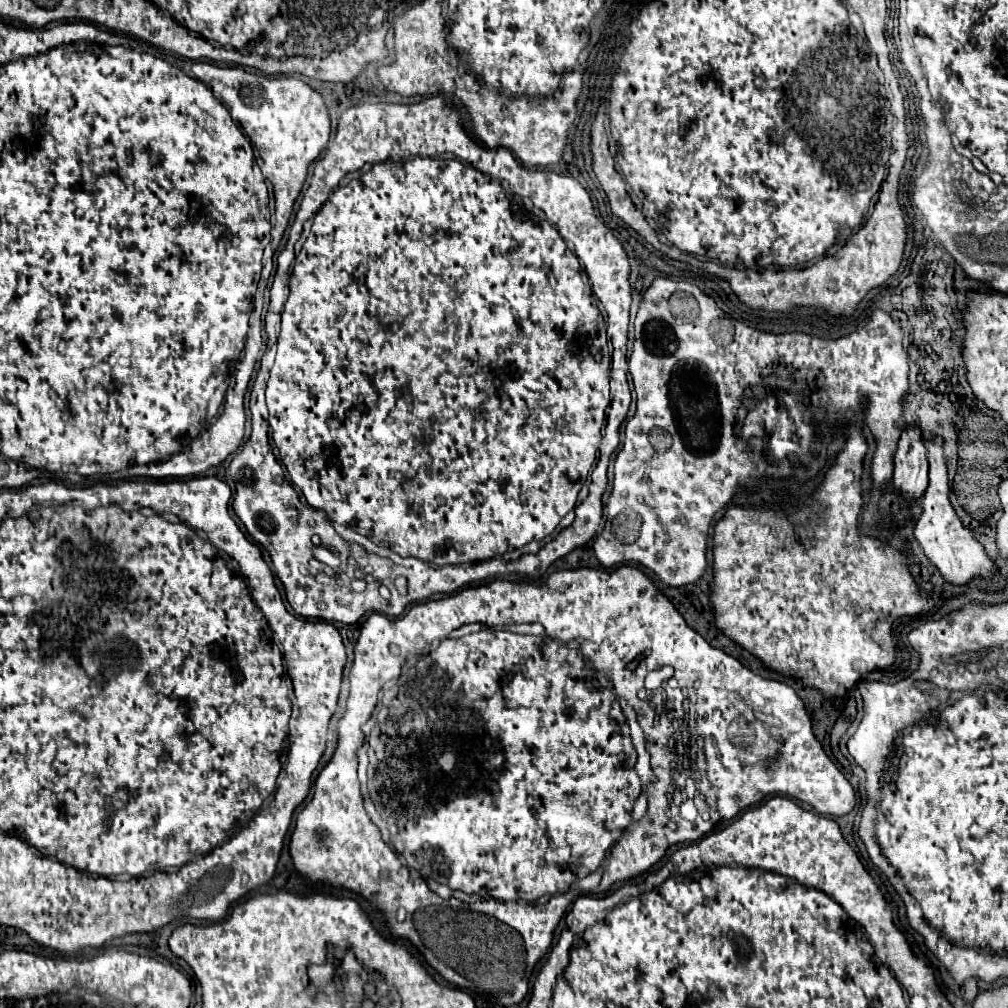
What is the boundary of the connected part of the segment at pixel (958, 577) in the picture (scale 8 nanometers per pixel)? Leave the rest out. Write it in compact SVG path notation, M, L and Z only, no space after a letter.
M941 438L933 440L929 446L929 488L923 494L923 514L915 524L915 538L919 540L925 556L941 570L941 574L953 584L967 584L975 576L991 576L995 572L993 562L987 558L983 546L971 536L971 532L961 524L949 502L949 484L947 484L947 466L941 450Z

